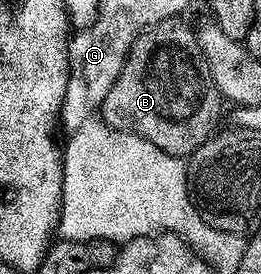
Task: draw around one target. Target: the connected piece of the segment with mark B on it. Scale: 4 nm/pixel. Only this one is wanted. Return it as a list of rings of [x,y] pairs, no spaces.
[[[176,17],[159,21],[133,42],[123,69],[119,77],[115,77],[115,85],[111,85],[111,93],[107,93],[99,112],[100,118],[104,119],[108,127],[139,134],[163,153],[178,157],[192,155],[198,145],[214,134],[223,106],[221,94],[209,71],[208,61],[201,51],[198,32],[194,29],[192,31],[183,20],[185,19]]]

